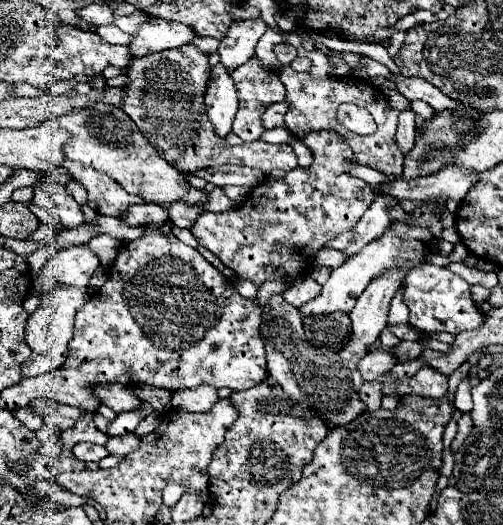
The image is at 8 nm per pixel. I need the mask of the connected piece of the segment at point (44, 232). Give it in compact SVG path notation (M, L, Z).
M41 224L40 227L29 236L28 240L34 242L41 242L45 240L49 243L53 237L53 231L49 228L49 226Z

